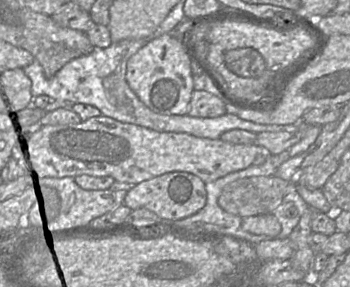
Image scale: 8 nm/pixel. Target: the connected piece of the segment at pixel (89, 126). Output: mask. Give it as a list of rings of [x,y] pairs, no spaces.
[[[99,115],[72,124],[40,126],[16,155],[19,176],[76,177],[111,176],[131,185],[169,172],[188,172],[205,183],[253,165],[256,157],[267,153],[256,144],[233,144],[218,139],[200,138],[187,133],[159,132]]]

